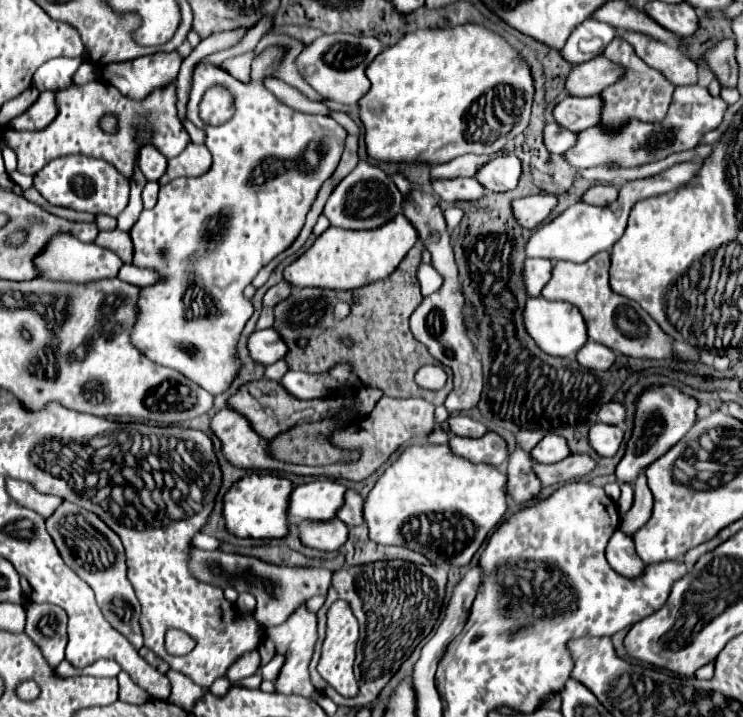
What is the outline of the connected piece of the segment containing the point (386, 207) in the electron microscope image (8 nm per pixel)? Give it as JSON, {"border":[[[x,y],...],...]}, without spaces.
{"border":[[[361,160],[355,166],[355,170],[351,170],[351,174],[347,174],[333,190],[331,198],[325,204],[323,214],[329,218],[331,226],[349,228],[349,230],[369,230],[395,218],[401,212],[399,210],[401,200],[403,196],[397,190],[397,186],[391,182],[391,178],[379,166]]]}

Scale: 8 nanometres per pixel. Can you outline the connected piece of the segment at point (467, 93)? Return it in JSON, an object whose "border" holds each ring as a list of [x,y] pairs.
{"border":[[[481,24],[409,32],[371,62],[367,78],[371,80],[371,90],[359,102],[365,144],[369,156],[383,162],[443,164],[469,152],[499,152],[527,128],[535,96],[531,66],[501,34]]]}

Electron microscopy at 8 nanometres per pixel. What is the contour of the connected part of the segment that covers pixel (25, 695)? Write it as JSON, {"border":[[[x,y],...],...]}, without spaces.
{"border":[[[29,680],[18,685],[16,693],[20,699],[30,701],[38,697],[40,688],[33,680]]]}

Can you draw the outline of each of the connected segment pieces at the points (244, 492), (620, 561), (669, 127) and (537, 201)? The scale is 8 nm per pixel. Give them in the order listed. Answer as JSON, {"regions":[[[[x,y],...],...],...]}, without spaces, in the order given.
{"regions":[[[[253,474],[241,478],[223,498],[223,516],[227,528],[239,538],[285,538],[289,534],[287,506],[293,484],[287,478],[271,474]]],[[[617,530],[607,544],[607,560],[615,572],[625,578],[639,578],[645,572],[645,562],[635,552],[633,538]]],[[[699,84],[677,86],[673,92],[673,100],[667,110],[667,116],[661,122],[629,120],[615,130],[597,124],[579,134],[577,146],[573,146],[565,154],[565,158],[577,170],[593,168],[593,166],[635,168],[635,166],[643,166],[649,162],[657,162],[657,160],[667,158],[669,154],[695,148],[703,140],[703,134],[707,134],[709,130],[715,130],[721,124],[725,110],[727,110],[727,104],[719,96],[717,98],[711,96],[707,88]]],[[[537,194],[537,196],[525,196],[513,202],[515,218],[523,228],[537,228],[557,206],[555,194]]]]}

